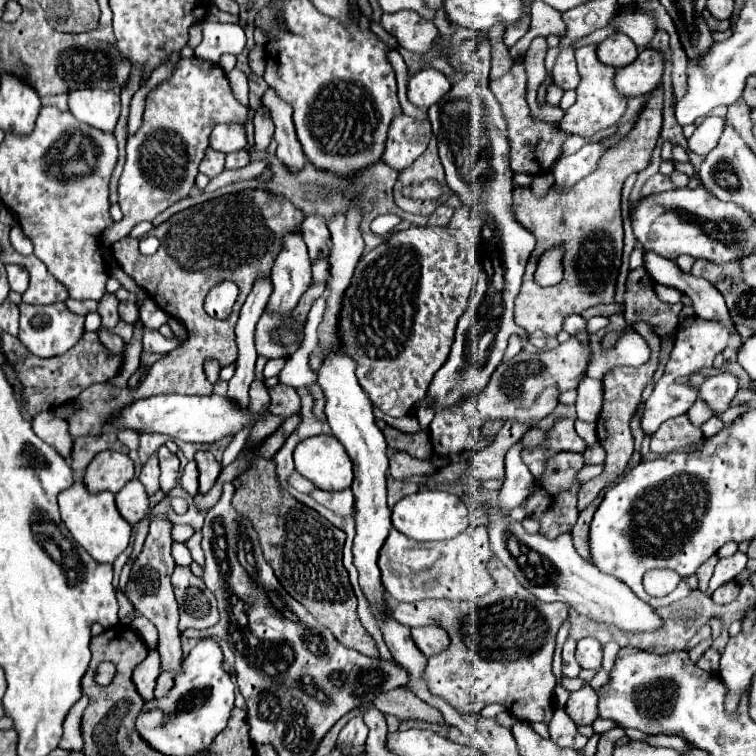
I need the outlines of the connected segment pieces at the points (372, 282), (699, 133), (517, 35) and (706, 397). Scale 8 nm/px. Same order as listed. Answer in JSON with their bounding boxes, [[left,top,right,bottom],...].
[[340,227,476,417],[688,117,726,155],[504,16,530,49],[700,373,738,415]]

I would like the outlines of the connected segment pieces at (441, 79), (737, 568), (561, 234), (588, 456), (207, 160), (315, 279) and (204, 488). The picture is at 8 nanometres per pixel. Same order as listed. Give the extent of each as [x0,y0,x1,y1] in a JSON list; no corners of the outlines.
[[408,67,450,109],[706,551,748,596],[514,89,662,337],[584,441,606,465],[200,147,224,179],[310,261,328,285],[194,451,221,493]]

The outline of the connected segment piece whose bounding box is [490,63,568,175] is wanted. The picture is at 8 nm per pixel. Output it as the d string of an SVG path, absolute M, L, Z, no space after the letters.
M516 63L506 75L502 75L500 79L490 81L490 89L496 95L498 103L502 105L504 119L506 119L506 125L508 125L510 167L512 167L512 171L530 173L530 175L538 175L538 173L548 171L552 167L552 163L558 159L560 147L562 147L562 143L564 143L564 139L568 135L562 135L556 125L536 121L536 119L530 117L530 109L528 109L528 103L526 103L526 71L524 71L524 63Z

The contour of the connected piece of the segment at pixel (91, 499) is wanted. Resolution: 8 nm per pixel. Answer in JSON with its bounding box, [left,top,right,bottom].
[58,481,132,563]

